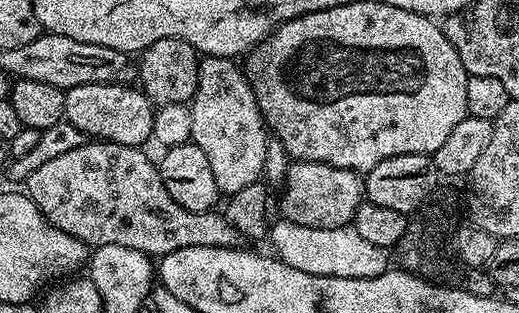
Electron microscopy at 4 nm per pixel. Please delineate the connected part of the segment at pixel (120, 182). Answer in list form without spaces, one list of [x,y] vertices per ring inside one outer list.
[[[85,141],[81,147],[71,153],[62,153],[46,161],[39,169],[34,169],[26,181],[26,193],[38,205],[40,212],[62,233],[70,233],[70,237],[78,237],[78,241],[95,249],[102,245],[126,245],[126,249],[138,249],[149,257],[162,257],[166,253],[174,253],[174,249],[186,249],[194,245],[210,245],[211,247],[235,247],[242,237],[226,221],[219,210],[191,211],[182,209],[170,193],[166,193],[166,185],[162,185],[160,168],[147,155],[147,150],[118,145],[103,141]]]

